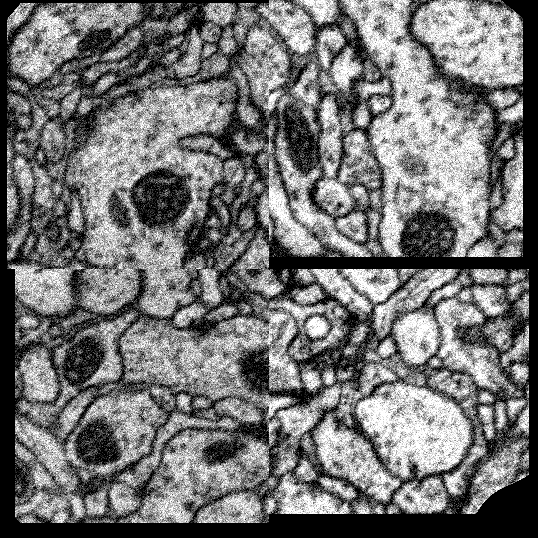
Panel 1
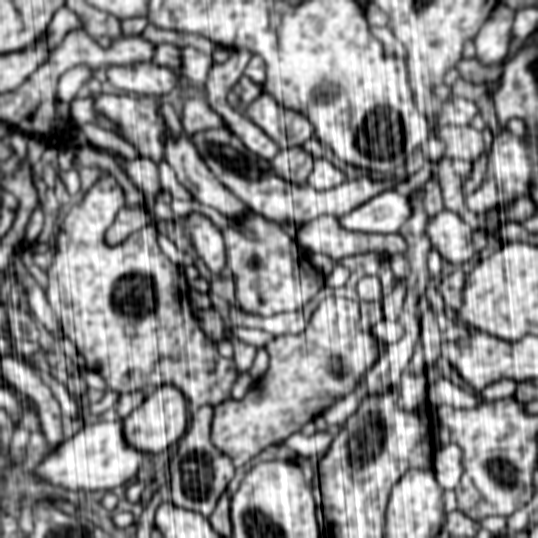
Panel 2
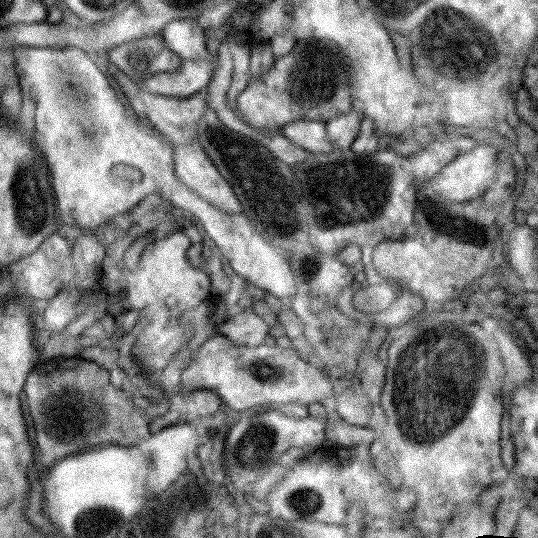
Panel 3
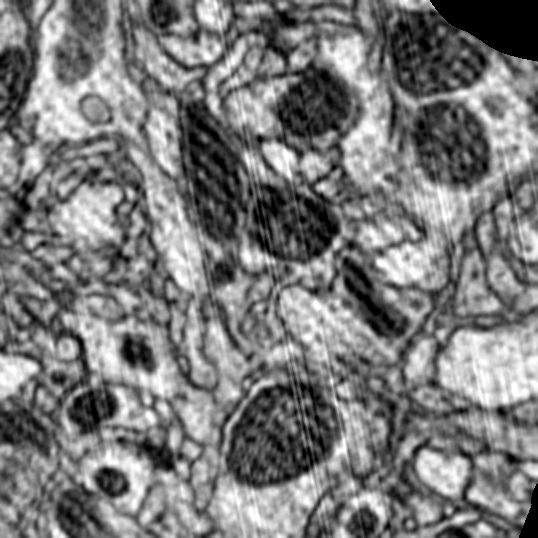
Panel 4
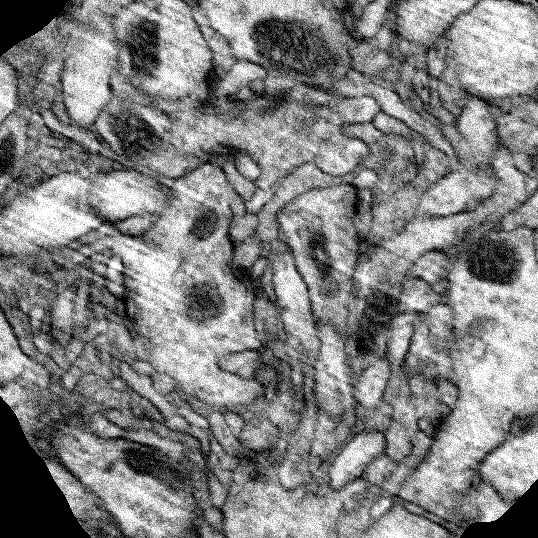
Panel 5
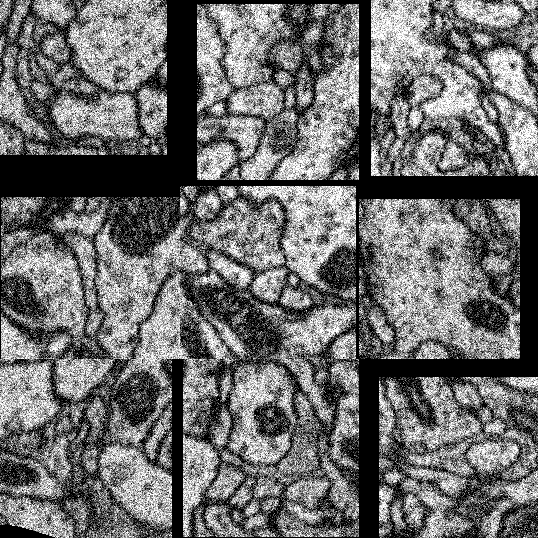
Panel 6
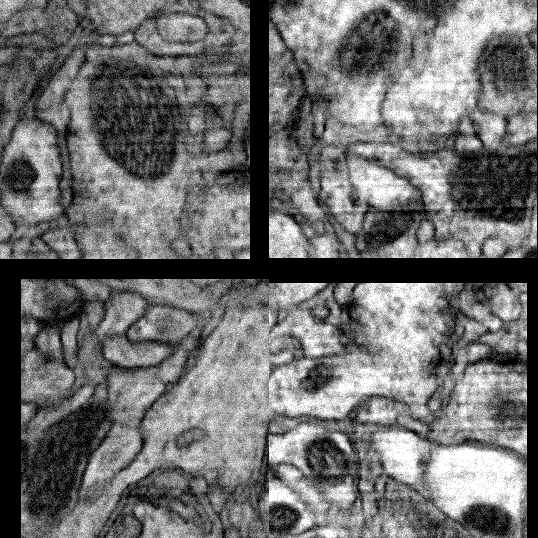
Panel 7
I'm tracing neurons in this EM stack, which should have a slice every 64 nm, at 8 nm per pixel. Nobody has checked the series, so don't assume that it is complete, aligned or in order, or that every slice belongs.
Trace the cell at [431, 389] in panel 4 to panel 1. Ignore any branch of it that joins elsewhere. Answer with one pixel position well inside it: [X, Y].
[370, 376]

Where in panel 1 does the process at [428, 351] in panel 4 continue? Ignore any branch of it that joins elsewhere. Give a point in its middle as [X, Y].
[416, 334]

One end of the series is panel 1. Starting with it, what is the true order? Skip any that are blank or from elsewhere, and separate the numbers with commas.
1, 2, 5, 6, 7, 3, 4

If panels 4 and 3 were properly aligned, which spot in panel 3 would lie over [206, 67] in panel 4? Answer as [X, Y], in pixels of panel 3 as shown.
[204, 88]

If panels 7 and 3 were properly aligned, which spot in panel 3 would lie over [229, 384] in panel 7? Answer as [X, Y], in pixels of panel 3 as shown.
[84, 122]

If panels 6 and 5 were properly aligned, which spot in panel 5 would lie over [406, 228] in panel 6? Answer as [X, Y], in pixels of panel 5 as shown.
[196, 338]

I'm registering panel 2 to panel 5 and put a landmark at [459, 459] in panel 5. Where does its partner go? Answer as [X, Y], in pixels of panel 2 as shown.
[222, 8]

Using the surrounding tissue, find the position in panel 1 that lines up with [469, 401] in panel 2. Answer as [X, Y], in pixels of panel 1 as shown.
[313, 478]

